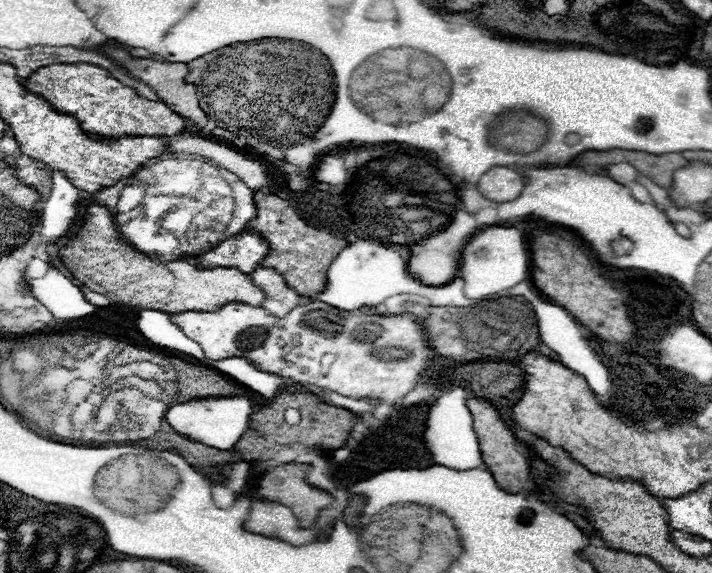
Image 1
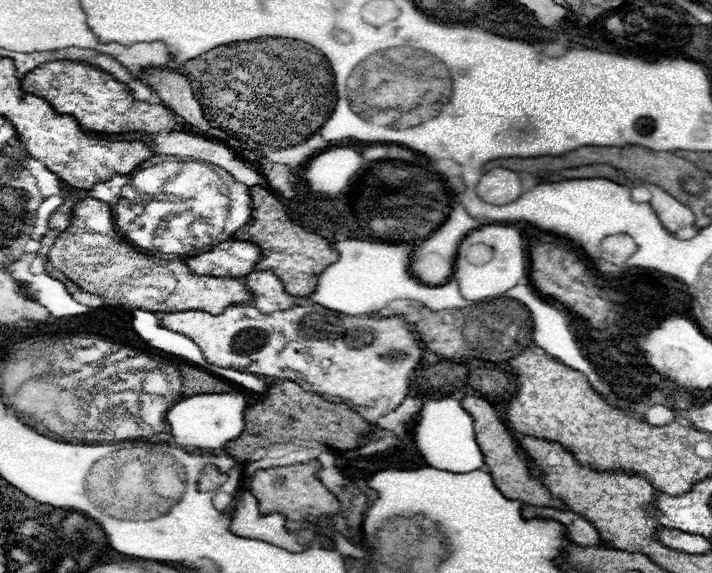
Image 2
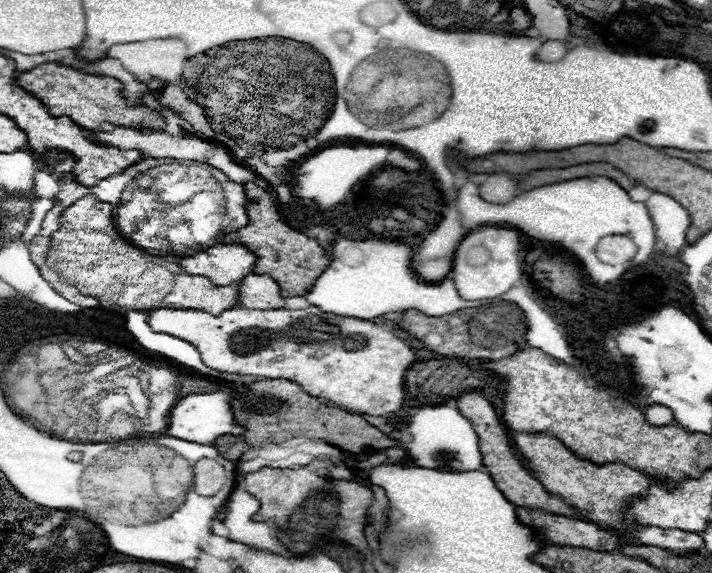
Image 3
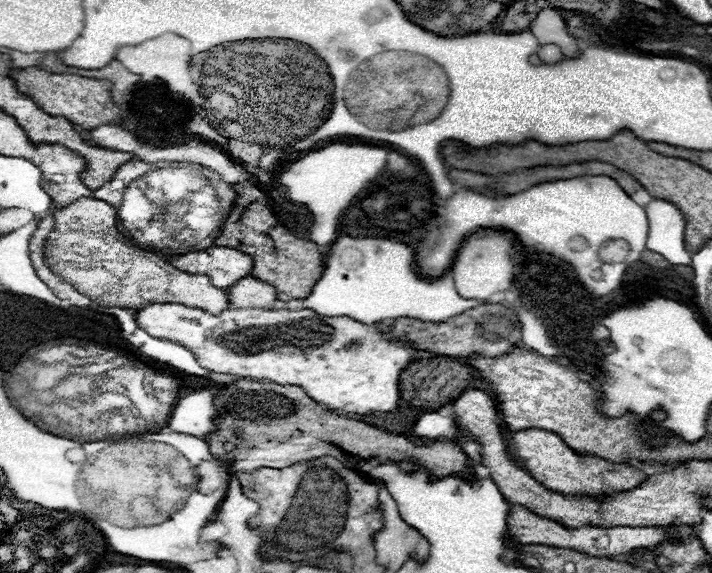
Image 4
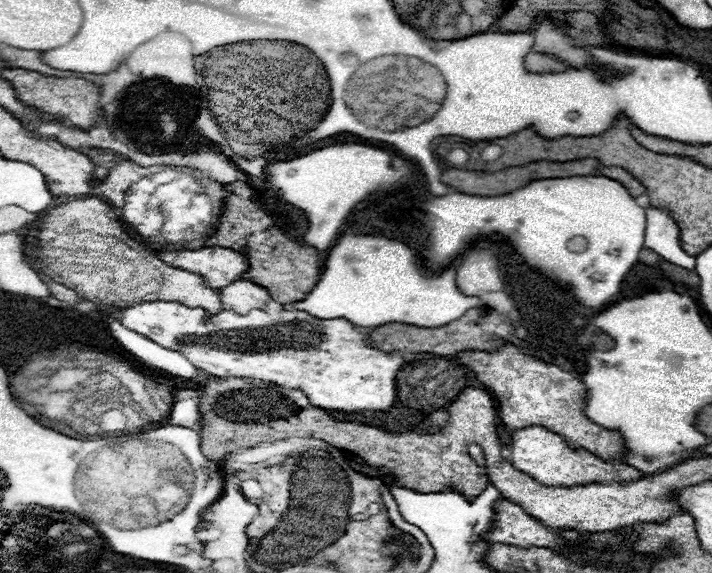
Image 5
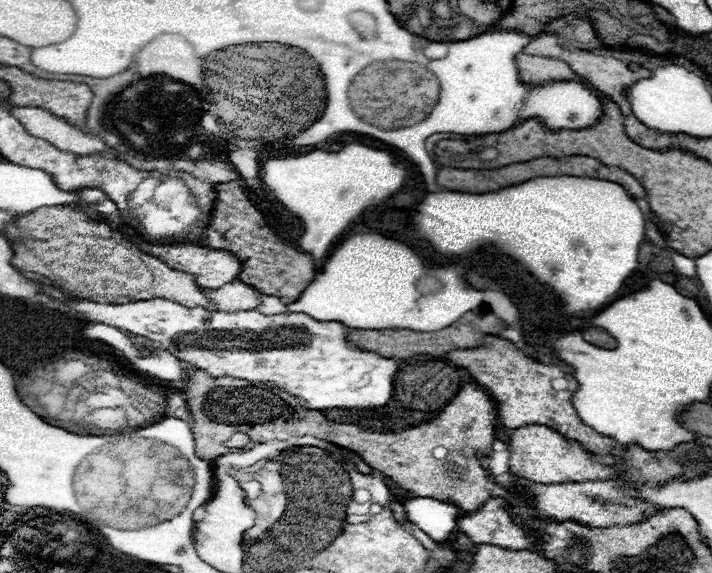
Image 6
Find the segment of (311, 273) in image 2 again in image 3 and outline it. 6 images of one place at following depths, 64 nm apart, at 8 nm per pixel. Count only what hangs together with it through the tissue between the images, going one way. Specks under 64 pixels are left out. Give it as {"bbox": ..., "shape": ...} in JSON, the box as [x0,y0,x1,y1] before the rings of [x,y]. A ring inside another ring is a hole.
{"bbox":[222,182,330,298],"shape":[[[246,182],[244,190],[246,190],[248,224],[242,230],[226,232],[226,236],[222,238],[222,244],[242,244],[248,250],[252,250],[256,254],[256,264],[254,264],[252,272],[254,274],[270,274],[282,288],[284,298],[306,296],[312,290],[318,276],[330,264],[330,256],[318,244],[318,240],[308,238],[282,222],[274,202],[270,200],[270,194],[264,188],[256,186],[254,182]]]}

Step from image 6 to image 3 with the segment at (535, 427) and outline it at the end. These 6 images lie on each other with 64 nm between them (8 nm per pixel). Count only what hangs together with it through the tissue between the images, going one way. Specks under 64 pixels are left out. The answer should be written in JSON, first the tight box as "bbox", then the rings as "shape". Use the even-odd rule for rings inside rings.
{"bbox":[514,432,648,530],"shape":[[[520,432],[514,436],[514,446],[516,450],[524,456],[528,462],[528,468],[534,472],[534,476],[542,482],[542,486],[554,494],[564,498],[568,504],[572,504],[578,512],[582,512],[590,522],[604,526],[604,528],[614,528],[614,530],[624,530],[632,524],[626,524],[620,516],[622,508],[632,496],[642,496],[648,490],[648,476],[626,468],[624,464],[592,464],[590,460],[580,460],[574,456],[558,438],[550,434],[528,434]]]}

